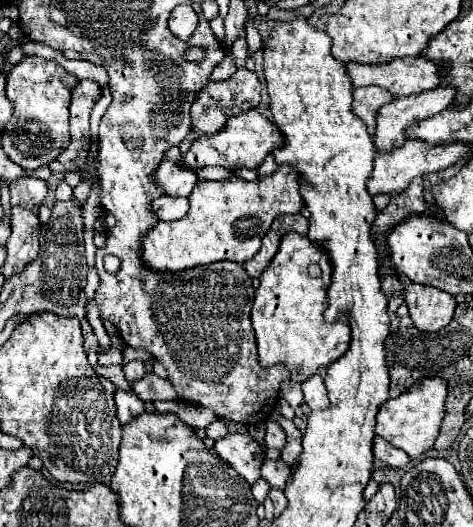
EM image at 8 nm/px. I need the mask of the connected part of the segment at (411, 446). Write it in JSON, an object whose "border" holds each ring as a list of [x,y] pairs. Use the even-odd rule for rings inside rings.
{"border":[[[438,377],[420,379],[418,383],[414,383],[414,387],[410,387],[410,391],[402,393],[396,399],[388,399],[380,407],[376,417],[376,435],[380,435],[394,447],[406,451],[412,459],[418,459],[422,453],[432,449],[438,437],[446,413],[444,403],[446,403],[446,381]]]}

